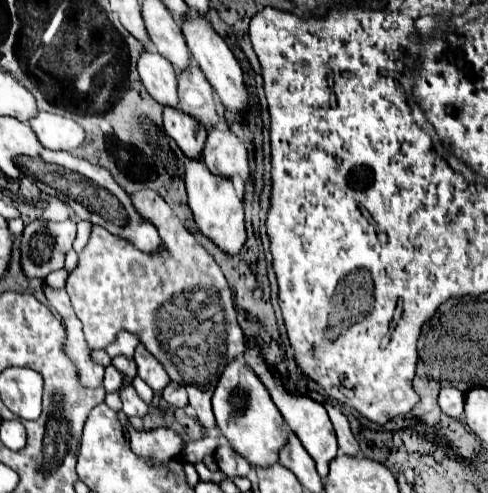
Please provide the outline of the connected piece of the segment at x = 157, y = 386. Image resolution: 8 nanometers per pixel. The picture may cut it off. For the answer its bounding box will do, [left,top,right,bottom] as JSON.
[133,345,171,391]

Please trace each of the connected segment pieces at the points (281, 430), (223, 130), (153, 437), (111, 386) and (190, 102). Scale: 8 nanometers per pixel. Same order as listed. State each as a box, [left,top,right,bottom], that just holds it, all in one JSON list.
[[213,359,289,467],[203,123,249,181],[118,410,183,461],[103,364,123,393],[177,61,219,127]]

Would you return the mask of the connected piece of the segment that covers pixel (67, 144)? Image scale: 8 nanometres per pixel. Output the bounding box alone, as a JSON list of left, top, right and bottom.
[31,113,87,151]

